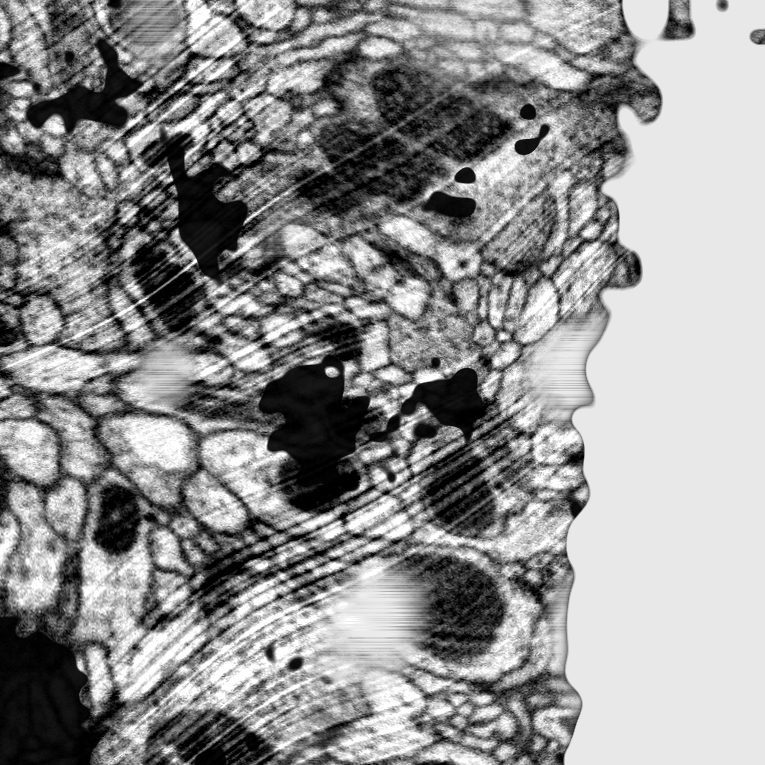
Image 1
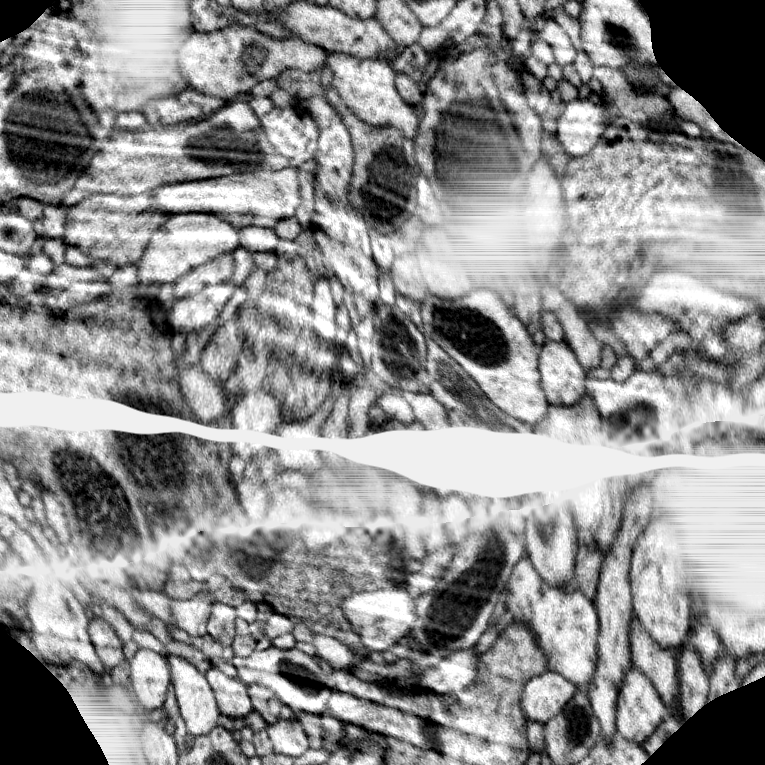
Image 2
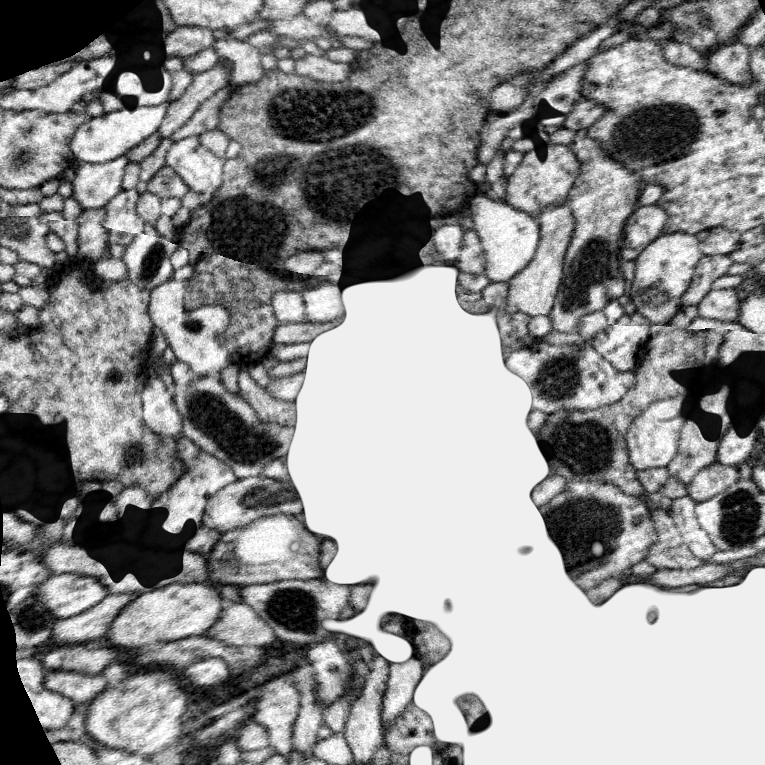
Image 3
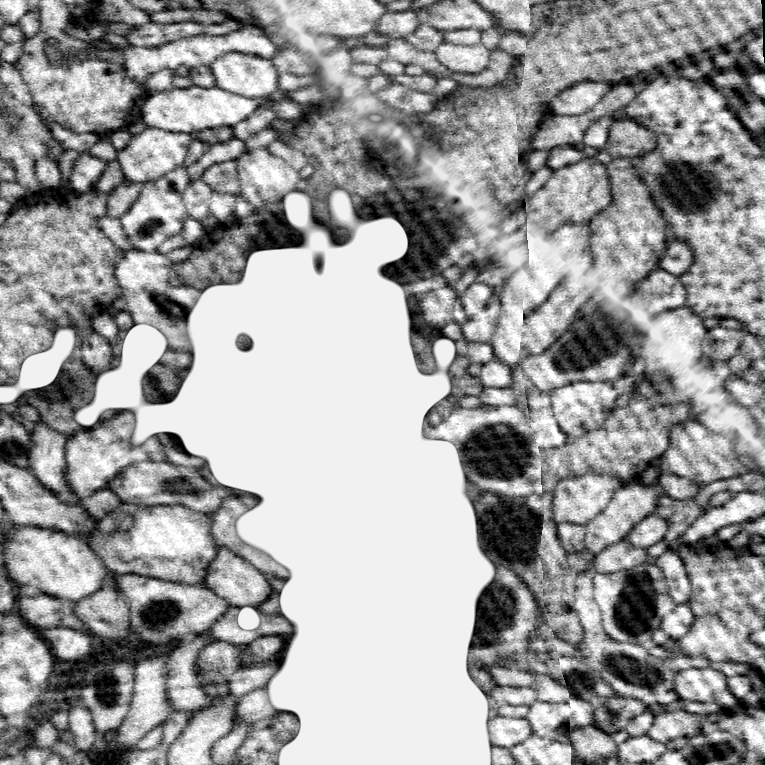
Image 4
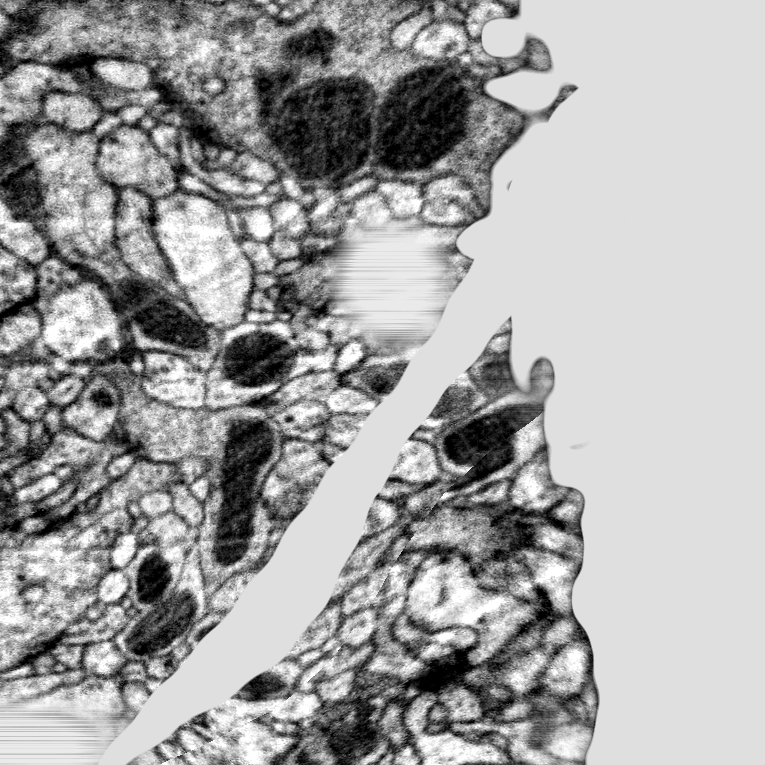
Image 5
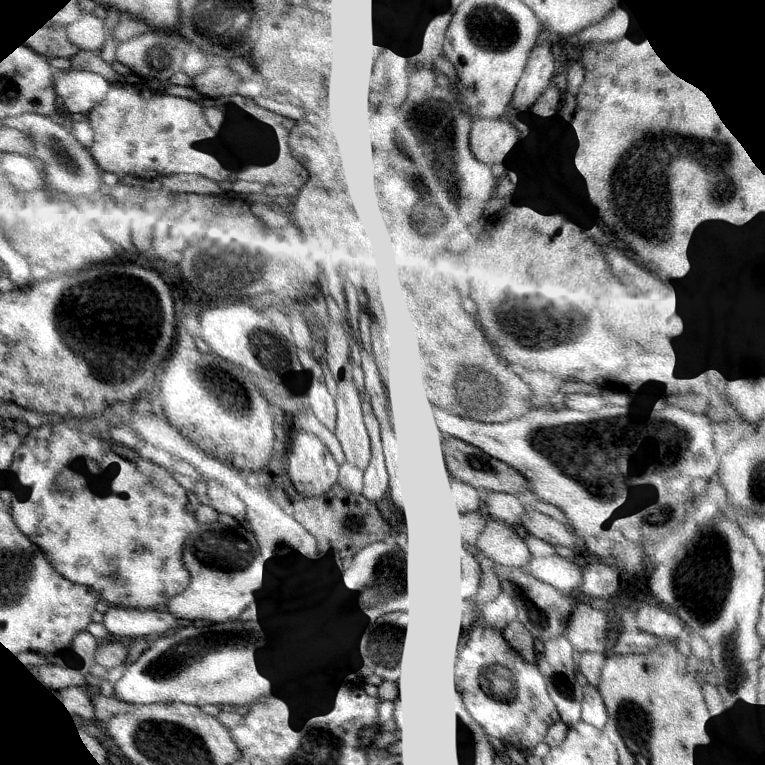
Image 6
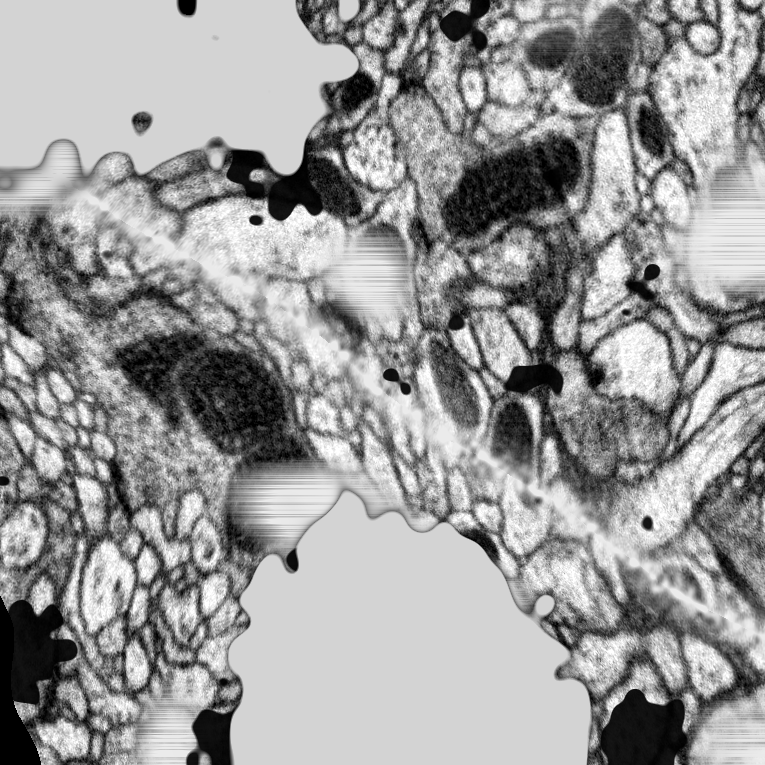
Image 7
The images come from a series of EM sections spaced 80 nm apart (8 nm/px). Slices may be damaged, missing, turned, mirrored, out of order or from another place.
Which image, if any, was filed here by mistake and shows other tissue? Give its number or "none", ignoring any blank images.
6

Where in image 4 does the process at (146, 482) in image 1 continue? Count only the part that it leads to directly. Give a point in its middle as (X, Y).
(174, 543)

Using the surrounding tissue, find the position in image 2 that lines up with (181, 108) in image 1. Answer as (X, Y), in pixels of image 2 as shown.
(261, 688)

